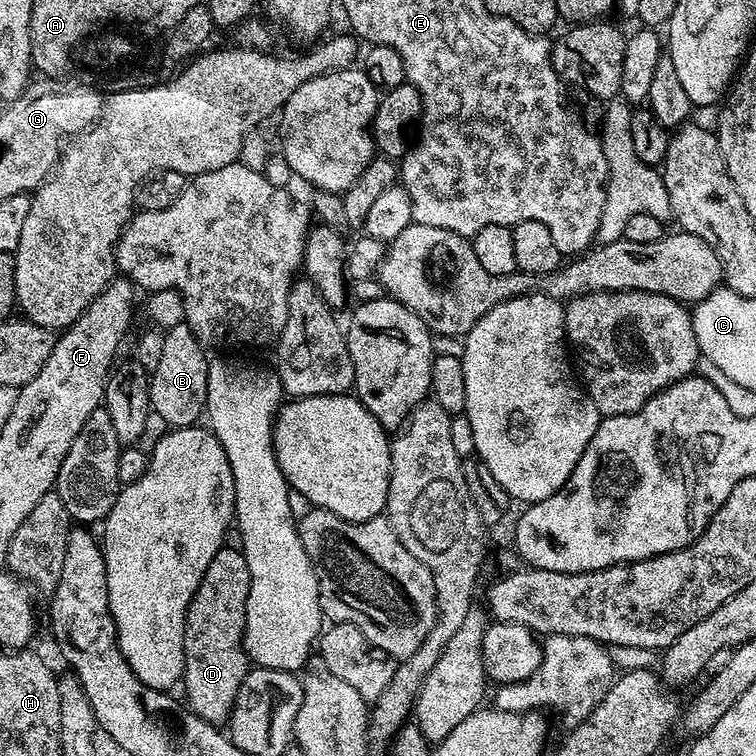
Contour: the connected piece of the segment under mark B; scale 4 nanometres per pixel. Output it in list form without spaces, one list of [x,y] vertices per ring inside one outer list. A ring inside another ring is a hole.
[[[183,323],[164,332],[162,358],[158,358],[158,370],[150,374],[148,393],[152,411],[162,414],[169,429],[191,428],[196,420],[205,415],[208,402],[208,366],[209,357],[204,357],[205,345]]]

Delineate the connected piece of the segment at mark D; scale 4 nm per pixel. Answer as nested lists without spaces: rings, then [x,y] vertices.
[[[225,546],[218,550],[218,554],[214,554],[214,558],[210,558],[210,566],[206,566],[206,574],[202,574],[202,582],[192,596],[186,614],[182,689],[188,695],[187,707],[190,711],[217,726],[223,725],[232,713],[232,704],[250,667],[248,653],[244,650],[246,598],[249,594],[250,570],[246,566],[243,551],[236,546]]]

